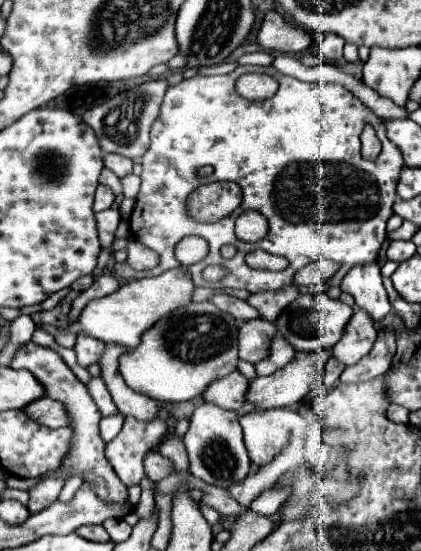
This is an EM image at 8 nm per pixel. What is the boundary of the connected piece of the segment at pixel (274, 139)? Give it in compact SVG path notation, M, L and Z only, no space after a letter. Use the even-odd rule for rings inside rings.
M238 66L234 71L224 75L215 75L214 70L211 69L209 76L194 76L168 88L162 108L160 108L158 122L154 122L152 126L150 138L152 138L150 152L146 152L142 158L142 166L144 166L142 176L140 176L142 186L136 198L136 206L130 214L130 232L138 242L142 242L144 246L160 254L160 264L152 270L138 272L128 262L122 262L114 266L118 276L122 278L158 276L166 270L182 266L174 258L172 250L180 238L190 236L190 234L200 236L210 244L208 256L202 262L188 266L192 282L194 286L208 286L214 290L244 288L252 294L268 292L268 290L282 290L294 284L292 282L294 274L300 268L308 266L310 262L328 258L328 260L342 264L342 268L324 286L300 286L302 294L316 294L316 292L326 292L330 286L340 286L342 278L350 272L350 268L378 260L380 250L386 242L386 222L390 216L394 216L392 206L396 200L396 184L400 178L400 170L404 168L404 162L402 162L400 150L394 146L394 142L386 138L386 122L380 120L368 106L362 106L362 102L358 102L358 98L354 98L354 94L350 94L350 90L346 90L344 86L330 84L330 82L328 84L302 82L302 80L280 74L274 66ZM249 72L264 72L264 74L274 76L280 84L278 92L268 100L254 102L254 100L242 98L236 92L234 84L238 76ZM366 122L374 126L376 136L382 142L382 152L376 160L366 160L360 154L360 134ZM206 164L210 164L214 172L210 176L198 176L198 170ZM216 180L236 182L242 188L242 206L234 214L222 218L220 222L208 224L206 228L194 228L194 220L186 216L186 198L198 186L206 182L216 182ZM246 210L256 210L264 214L270 222L270 236L266 236L264 240L256 244L242 242L234 234L234 218ZM224 244L234 244L238 248L238 254L232 260L224 260L220 256L220 248ZM256 248L288 258L290 262L288 268L280 272L270 272L270 270L254 272L254 268L250 268L244 262L244 256ZM206 266L224 266L226 276L218 282L206 282L200 276L202 268Z

